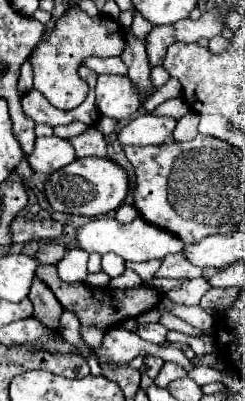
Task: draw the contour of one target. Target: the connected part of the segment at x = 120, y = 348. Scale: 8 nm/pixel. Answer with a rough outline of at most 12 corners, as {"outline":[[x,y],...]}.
{"outline":[[123,328],[105,332],[101,362],[131,362],[143,354],[167,356],[191,368],[185,354],[173,346],[157,346]]}

